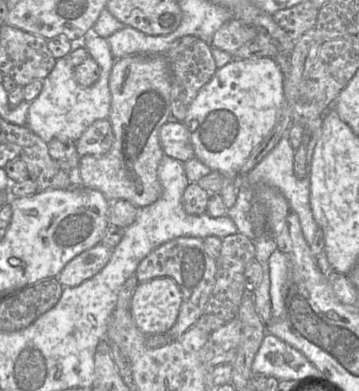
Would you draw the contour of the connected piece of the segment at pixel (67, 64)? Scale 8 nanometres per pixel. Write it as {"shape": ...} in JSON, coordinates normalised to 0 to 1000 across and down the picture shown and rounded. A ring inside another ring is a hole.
{"shape":[[[245,79],[231,95],[198,105],[198,128],[237,120],[279,171],[276,202],[251,223],[226,223],[206,197],[192,138],[159,151],[139,189],[120,205],[111,240],[84,261],[70,322],[103,343],[123,363],[145,355],[212,361],[262,309],[301,304],[309,276],[304,194],[323,151],[315,146],[295,97]]]}

